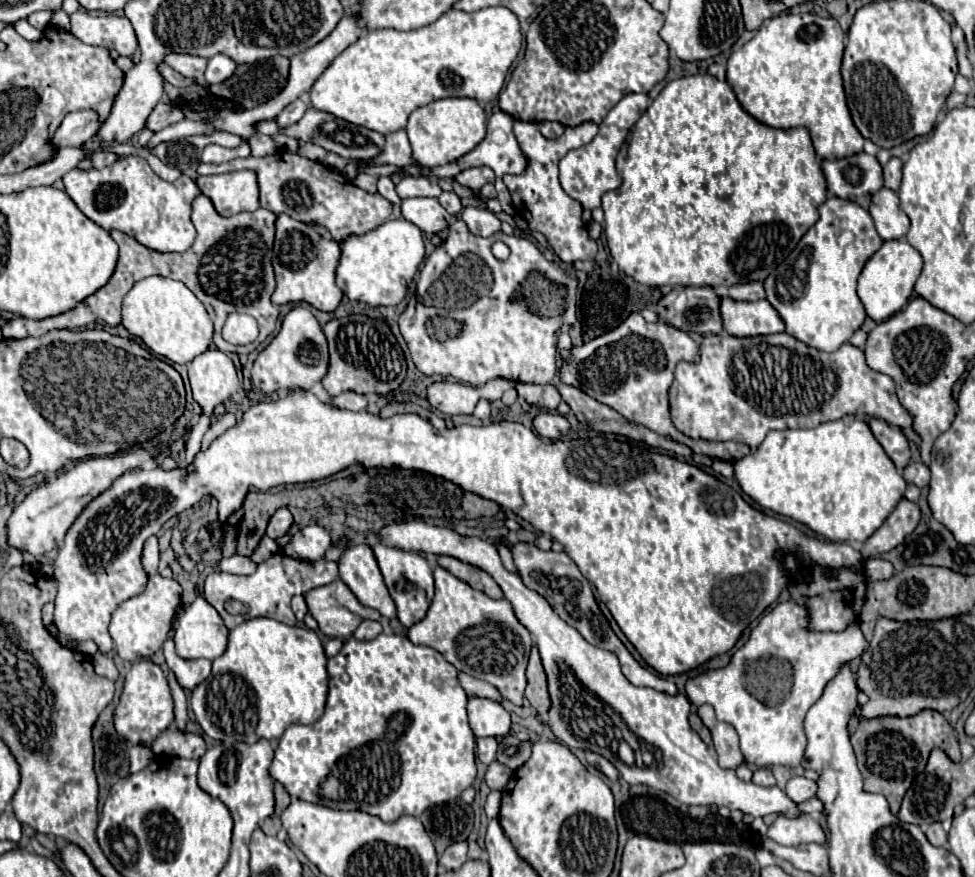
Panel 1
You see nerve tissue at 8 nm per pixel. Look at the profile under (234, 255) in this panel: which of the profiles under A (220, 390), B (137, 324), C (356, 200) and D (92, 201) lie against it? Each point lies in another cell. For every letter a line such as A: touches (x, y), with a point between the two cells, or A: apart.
A: touches (220, 349)
B: touches (185, 285)
C: touches (268, 209)
D: touches (154, 249)

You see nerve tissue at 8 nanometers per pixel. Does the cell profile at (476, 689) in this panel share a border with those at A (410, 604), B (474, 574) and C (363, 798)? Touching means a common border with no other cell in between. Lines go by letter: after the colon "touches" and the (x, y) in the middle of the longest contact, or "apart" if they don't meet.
A: apart
B: apart
C: touches (461, 685)

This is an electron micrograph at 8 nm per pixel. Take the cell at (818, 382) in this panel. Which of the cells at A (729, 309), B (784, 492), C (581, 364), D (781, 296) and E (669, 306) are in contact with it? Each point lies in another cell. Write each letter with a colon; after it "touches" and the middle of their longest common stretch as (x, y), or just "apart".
A: touches (752, 336)
B: touches (807, 428)
C: touches (671, 416)
D: touches (814, 347)
E: touches (713, 333)

